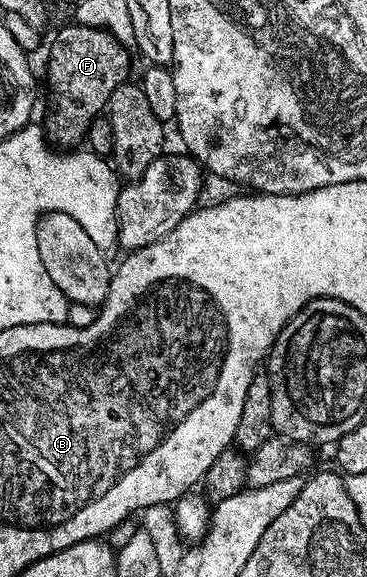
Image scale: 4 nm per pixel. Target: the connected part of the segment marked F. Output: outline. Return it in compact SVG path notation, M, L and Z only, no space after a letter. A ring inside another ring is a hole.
M69 23L55 34L50 44L50 57L46 60L46 80L50 83L51 96L44 131L51 145L62 150L73 149L87 139L90 123L107 111L112 90L131 79L131 49L103 28Z

